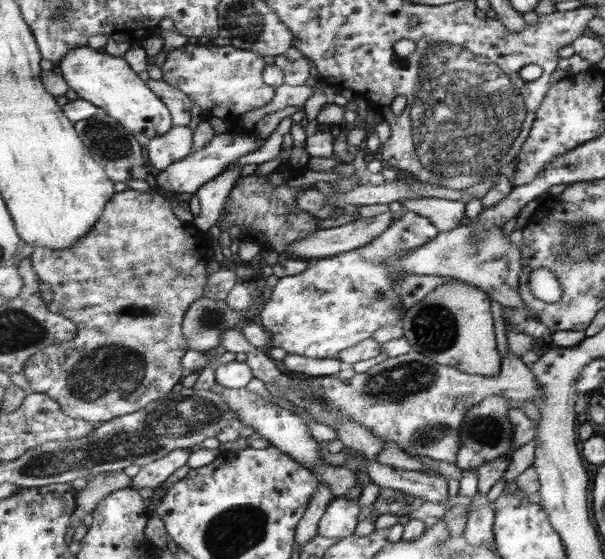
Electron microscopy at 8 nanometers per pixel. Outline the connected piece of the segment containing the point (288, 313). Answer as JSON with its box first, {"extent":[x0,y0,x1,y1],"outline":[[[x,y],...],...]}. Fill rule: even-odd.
{"extent":[260,210,439,359],"outline":[[[411,210],[398,212],[392,224],[380,233],[371,243],[331,257],[313,259],[306,270],[279,278],[272,289],[271,299],[266,301],[260,312],[260,324],[270,331],[273,346],[284,348],[287,354],[298,354],[308,358],[338,359],[342,351],[357,346],[384,326],[400,325],[406,309],[394,291],[393,276],[404,273],[385,263],[389,256],[401,250],[411,250],[430,242],[439,230],[425,216]]]}

